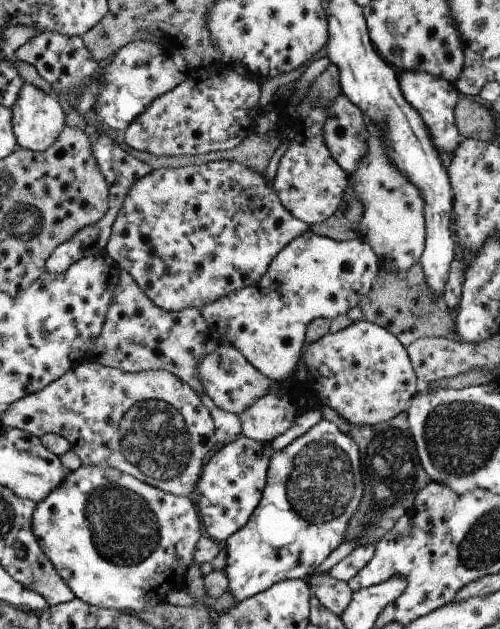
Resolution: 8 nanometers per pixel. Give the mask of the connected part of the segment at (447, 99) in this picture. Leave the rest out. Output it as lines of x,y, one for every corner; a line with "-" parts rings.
416,70
398,72
397,83
402,98
416,110
423,120
434,148
438,150
438,153
448,151
452,154
462,139
454,126
453,119
453,108
460,97
457,90
446,79

